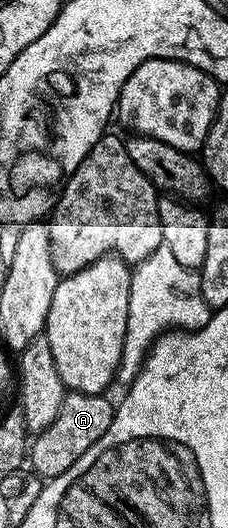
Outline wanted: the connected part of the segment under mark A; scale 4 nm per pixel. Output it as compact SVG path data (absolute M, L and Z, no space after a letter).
M65 393L62 408L58 408L58 416L54 416L54 424L42 433L35 435L30 442L30 466L41 479L51 480L62 476L86 448L98 444L102 436L106 436L106 428L110 428L110 420L114 413L113 403L107 402L104 394Z

